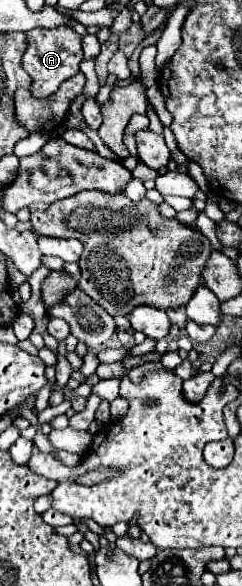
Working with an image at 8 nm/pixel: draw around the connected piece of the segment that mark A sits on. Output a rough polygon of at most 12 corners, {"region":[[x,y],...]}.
{"region":[[67,26],[27,32],[31,94],[49,98],[79,72],[83,50]]}

